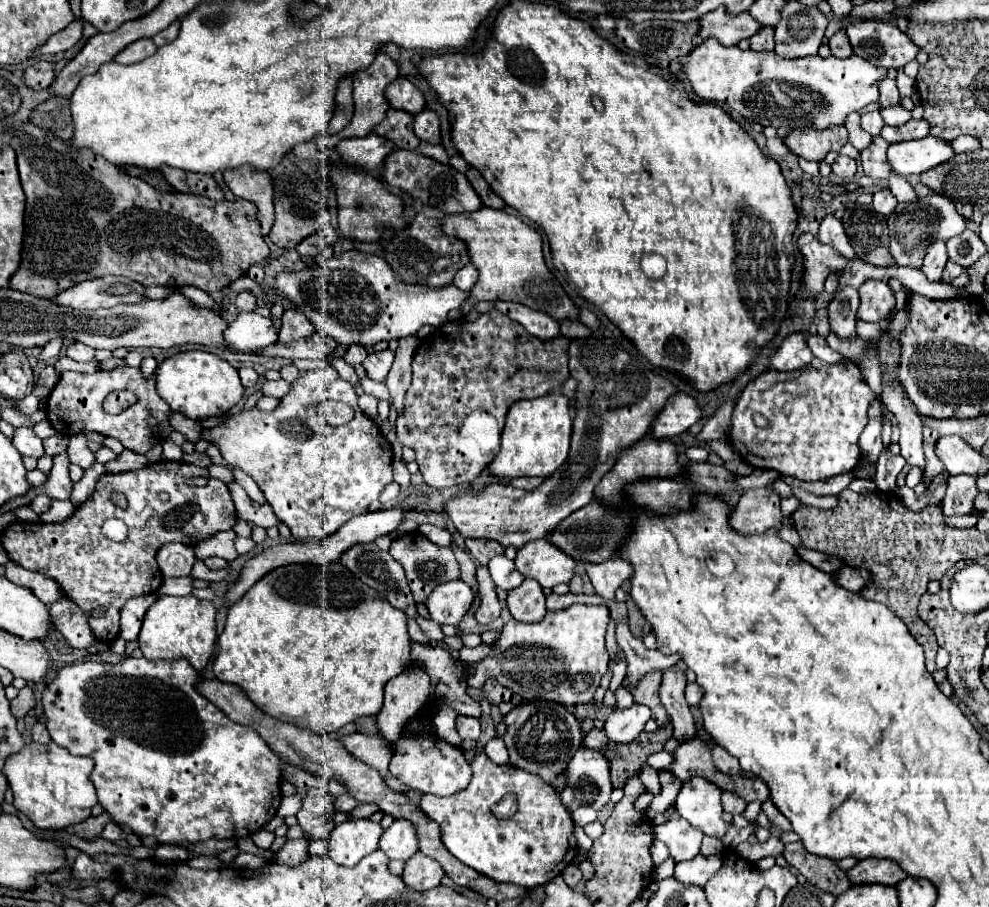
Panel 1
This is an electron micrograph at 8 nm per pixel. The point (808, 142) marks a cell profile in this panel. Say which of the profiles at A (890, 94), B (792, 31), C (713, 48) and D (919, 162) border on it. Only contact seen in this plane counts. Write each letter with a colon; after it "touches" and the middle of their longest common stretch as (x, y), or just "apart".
A: apart
B: apart
C: touches (815, 128)
D: apart

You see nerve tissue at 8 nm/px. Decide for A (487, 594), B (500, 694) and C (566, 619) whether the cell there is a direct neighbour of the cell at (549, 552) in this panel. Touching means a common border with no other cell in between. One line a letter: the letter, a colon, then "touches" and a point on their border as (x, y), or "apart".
A: apart
B: apart
C: apart

